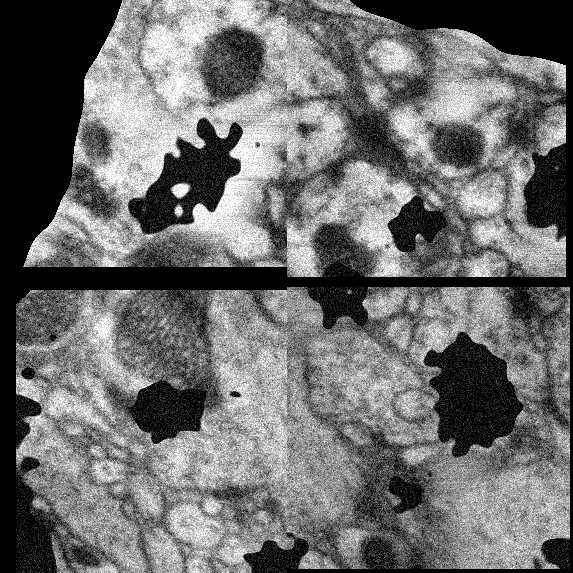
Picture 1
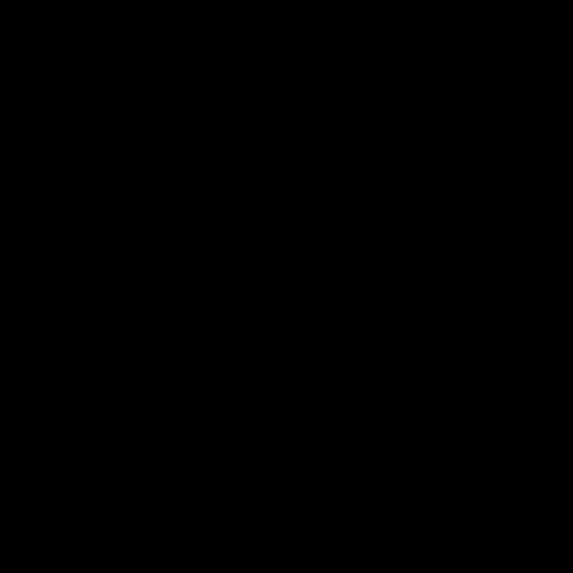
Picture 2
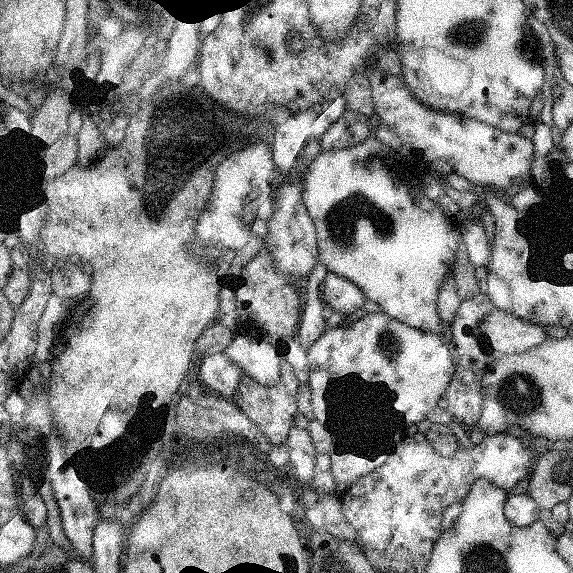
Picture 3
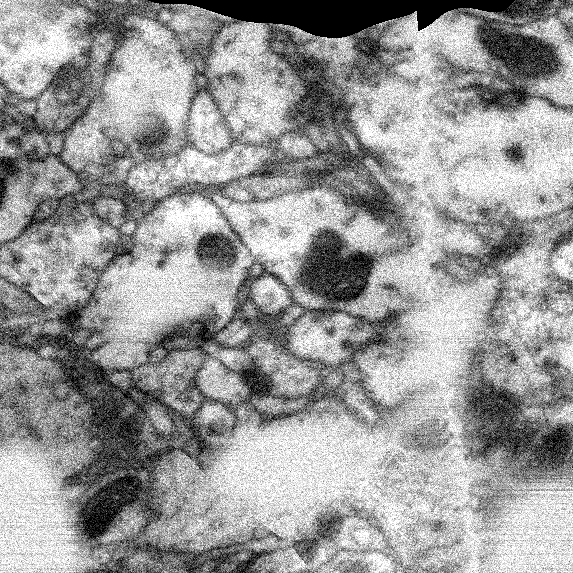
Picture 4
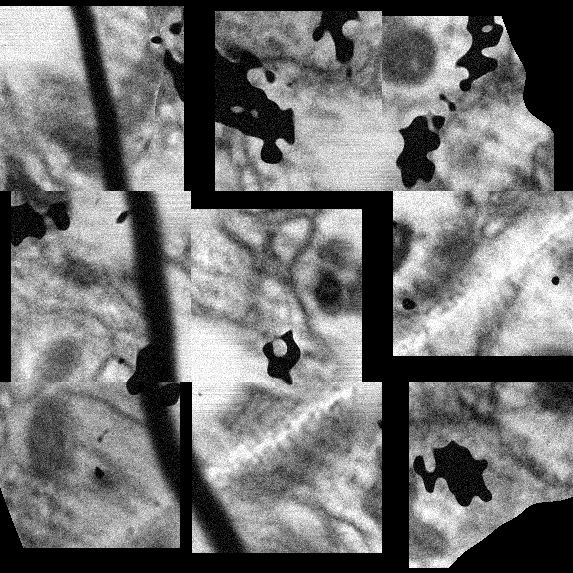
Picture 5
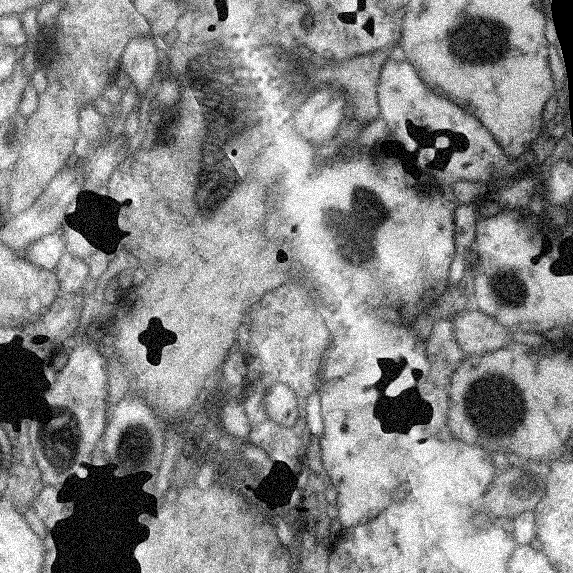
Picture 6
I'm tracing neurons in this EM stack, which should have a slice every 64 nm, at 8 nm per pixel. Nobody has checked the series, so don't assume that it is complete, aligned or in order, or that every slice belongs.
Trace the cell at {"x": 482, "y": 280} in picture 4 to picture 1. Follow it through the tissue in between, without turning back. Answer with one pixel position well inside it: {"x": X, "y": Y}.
{"x": 246, "y": 240}

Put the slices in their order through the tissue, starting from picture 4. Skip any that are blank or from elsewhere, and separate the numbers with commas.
4, 3, 5, 6, 1

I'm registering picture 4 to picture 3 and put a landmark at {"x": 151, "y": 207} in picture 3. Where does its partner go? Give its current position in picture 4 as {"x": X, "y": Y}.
{"x": 417, "y": 444}

